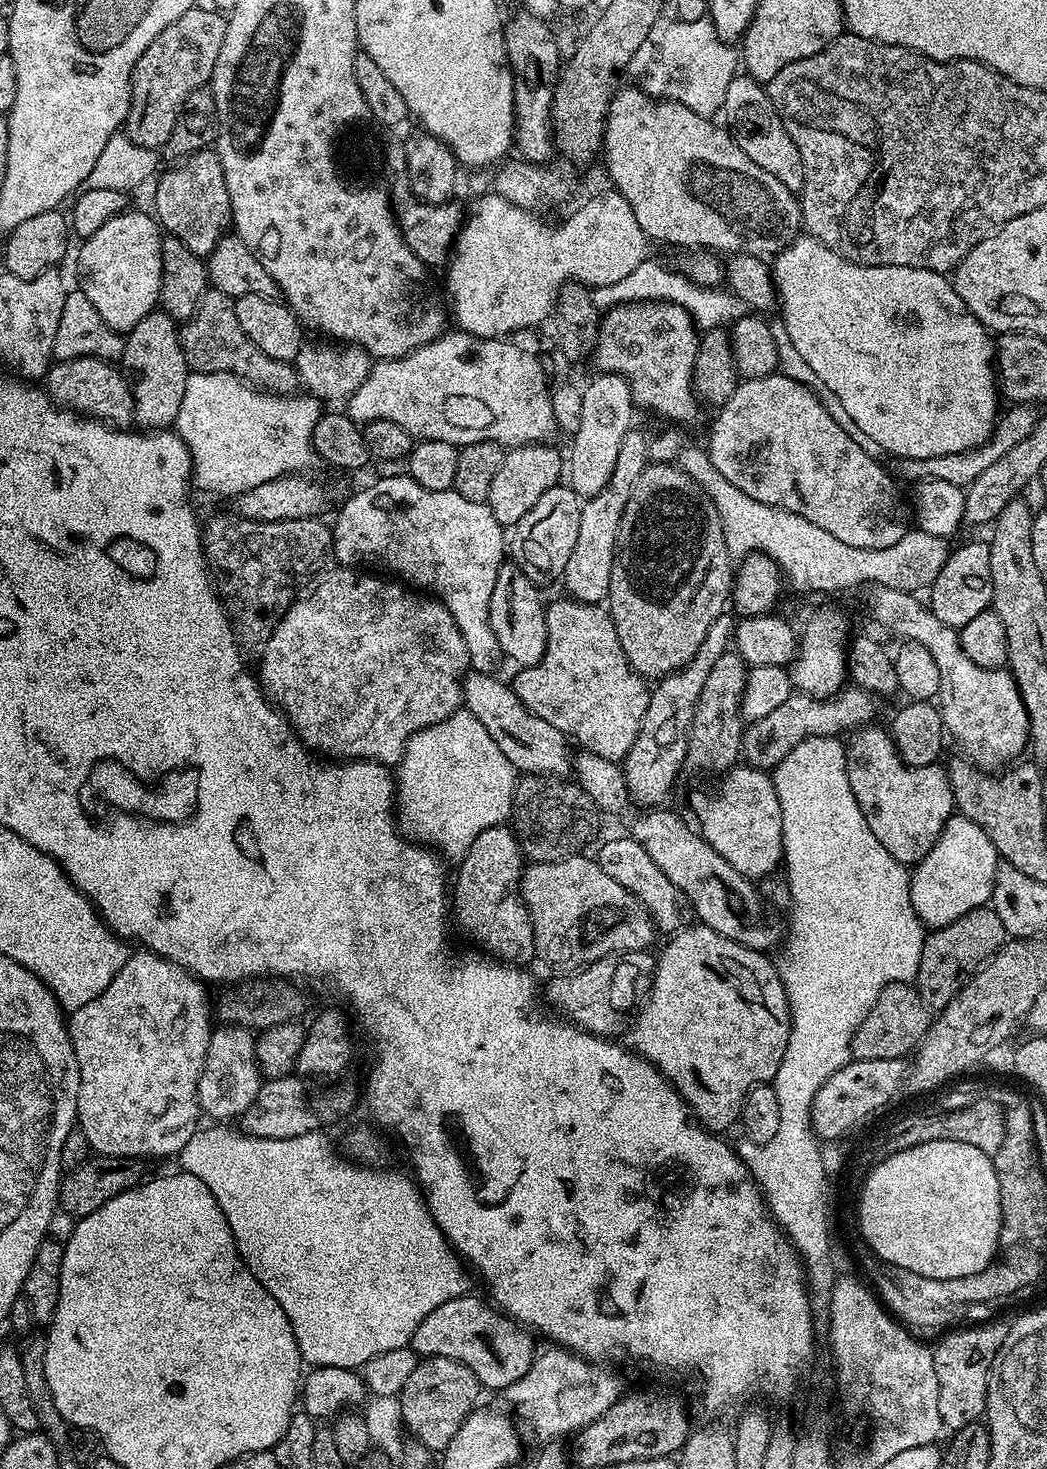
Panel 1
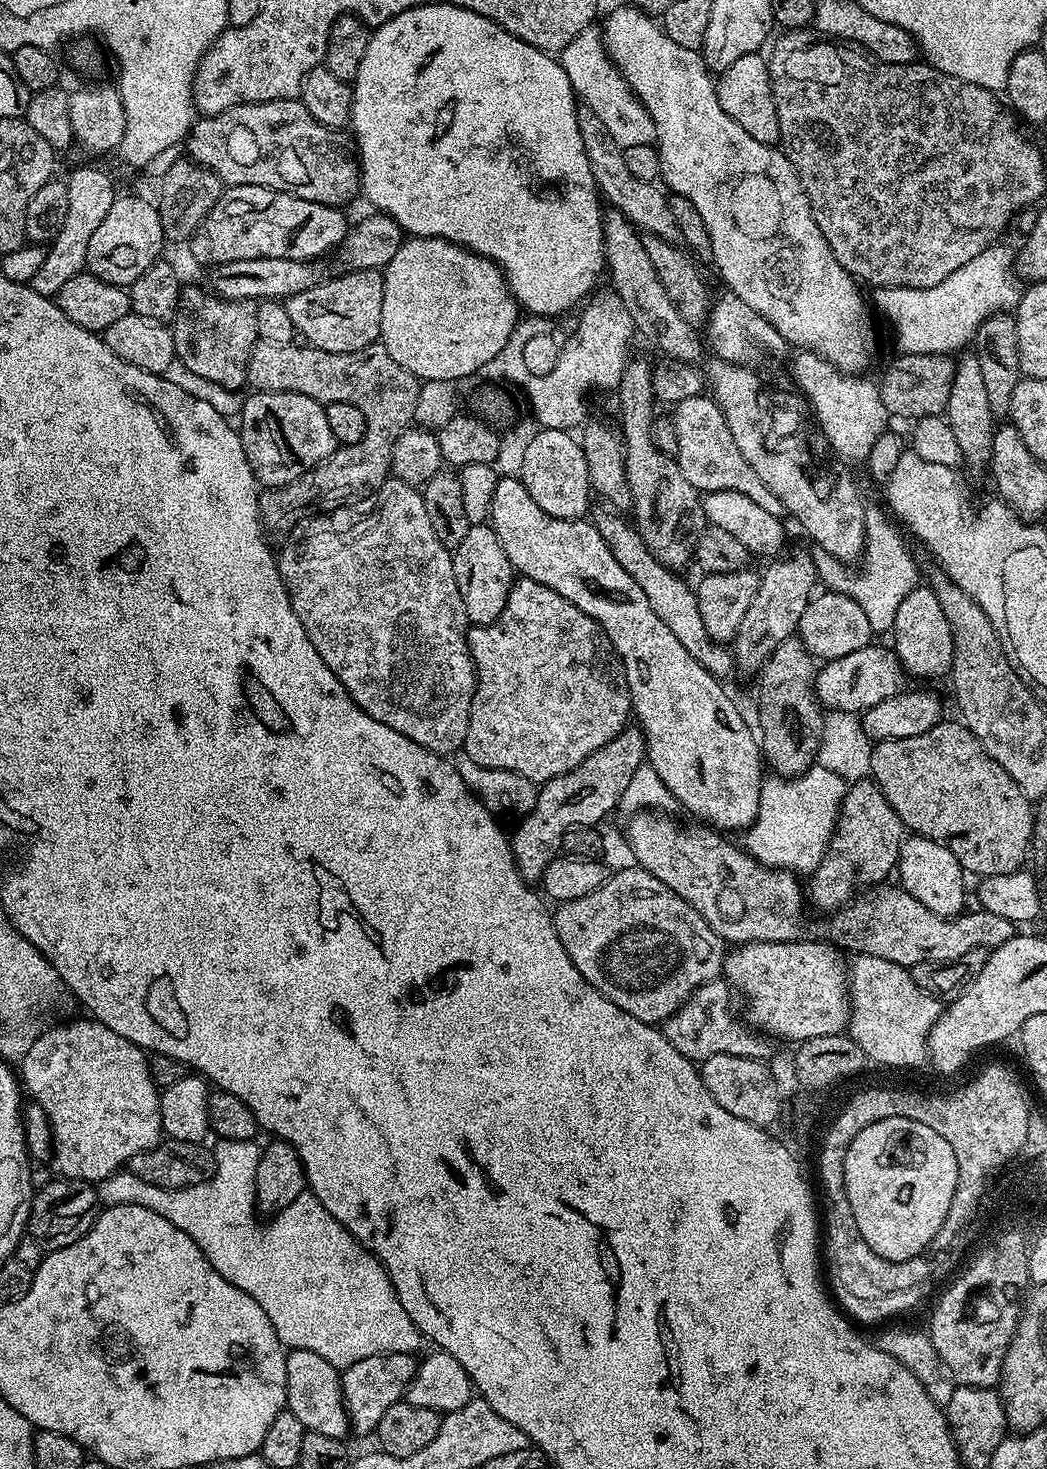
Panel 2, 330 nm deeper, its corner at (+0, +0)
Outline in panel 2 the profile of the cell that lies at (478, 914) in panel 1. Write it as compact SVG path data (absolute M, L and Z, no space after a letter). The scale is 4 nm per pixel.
M629 726L574 770L539 785L536 805L515 825L516 833L510 836L512 857L525 883L532 886L539 882L546 866L561 855L564 835L573 826L591 828L599 825L603 816L617 811L622 794L630 786L630 778L634 778L634 770L645 760L644 734L639 727Z

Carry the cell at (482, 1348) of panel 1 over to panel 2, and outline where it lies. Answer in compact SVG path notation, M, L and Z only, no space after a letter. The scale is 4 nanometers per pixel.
M390 1353L384 1356L362 1358L340 1372L340 1385L344 1399L344 1411L353 1433L364 1436L375 1433L382 1414L390 1406L401 1403L408 1391L408 1383L414 1378L418 1360L413 1353Z

